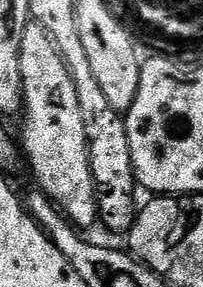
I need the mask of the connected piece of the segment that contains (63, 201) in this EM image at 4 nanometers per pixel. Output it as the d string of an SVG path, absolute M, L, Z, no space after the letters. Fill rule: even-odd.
M29 23L22 35L22 51L20 52L22 63L22 77L24 83L24 137L22 136L22 148L26 158L27 168L32 168L36 176L39 188L50 200L56 202L61 213L81 230L97 224L96 188L94 187L94 175L90 171L90 155L88 154L88 140L86 139L86 127L82 123L82 107L78 99L78 91L74 85L74 79L54 39L41 25Z

